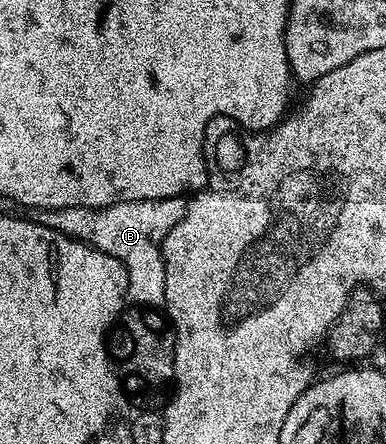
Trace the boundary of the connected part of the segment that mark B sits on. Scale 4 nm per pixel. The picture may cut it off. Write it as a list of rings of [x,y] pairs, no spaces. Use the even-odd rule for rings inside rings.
[[[174,195],[172,199],[125,201],[108,207],[38,209],[33,219],[57,233],[65,233],[70,239],[96,247],[101,253],[109,253],[109,257],[117,257],[127,270],[128,300],[140,307],[159,309],[165,301],[163,242],[169,229],[181,221],[184,206],[184,196]]]

